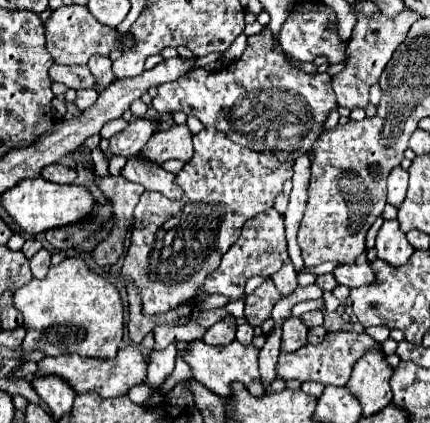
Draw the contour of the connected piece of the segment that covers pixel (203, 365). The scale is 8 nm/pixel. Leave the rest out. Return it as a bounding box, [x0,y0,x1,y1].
[181,339,265,397]

